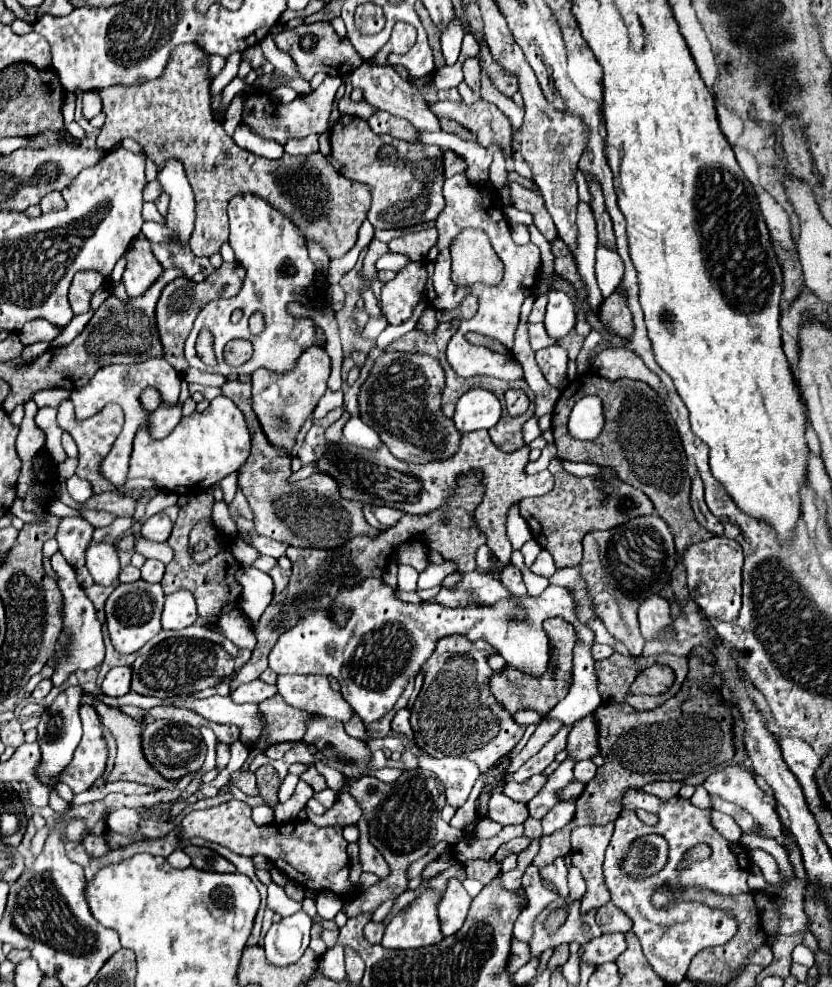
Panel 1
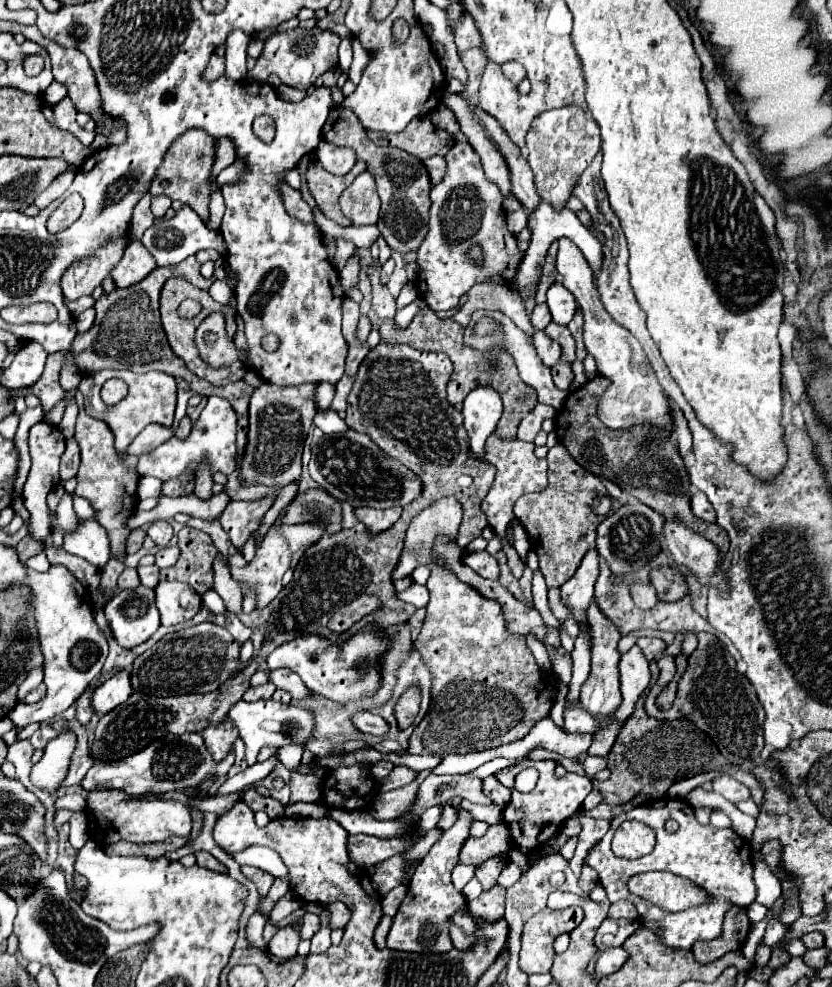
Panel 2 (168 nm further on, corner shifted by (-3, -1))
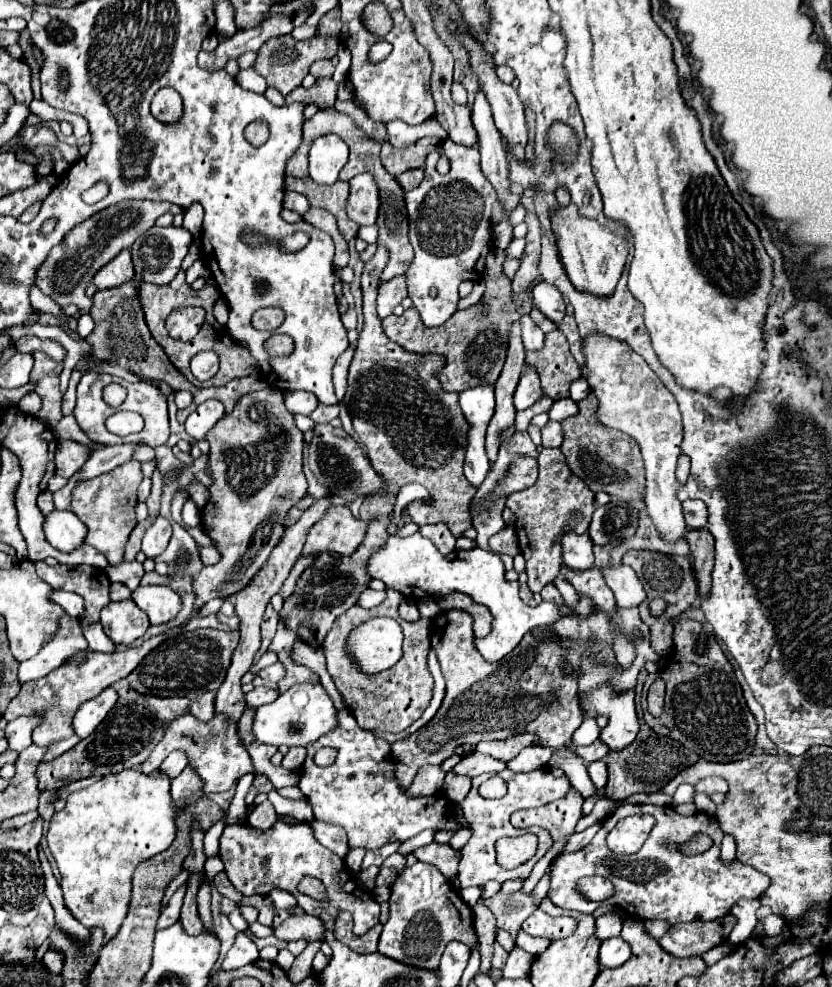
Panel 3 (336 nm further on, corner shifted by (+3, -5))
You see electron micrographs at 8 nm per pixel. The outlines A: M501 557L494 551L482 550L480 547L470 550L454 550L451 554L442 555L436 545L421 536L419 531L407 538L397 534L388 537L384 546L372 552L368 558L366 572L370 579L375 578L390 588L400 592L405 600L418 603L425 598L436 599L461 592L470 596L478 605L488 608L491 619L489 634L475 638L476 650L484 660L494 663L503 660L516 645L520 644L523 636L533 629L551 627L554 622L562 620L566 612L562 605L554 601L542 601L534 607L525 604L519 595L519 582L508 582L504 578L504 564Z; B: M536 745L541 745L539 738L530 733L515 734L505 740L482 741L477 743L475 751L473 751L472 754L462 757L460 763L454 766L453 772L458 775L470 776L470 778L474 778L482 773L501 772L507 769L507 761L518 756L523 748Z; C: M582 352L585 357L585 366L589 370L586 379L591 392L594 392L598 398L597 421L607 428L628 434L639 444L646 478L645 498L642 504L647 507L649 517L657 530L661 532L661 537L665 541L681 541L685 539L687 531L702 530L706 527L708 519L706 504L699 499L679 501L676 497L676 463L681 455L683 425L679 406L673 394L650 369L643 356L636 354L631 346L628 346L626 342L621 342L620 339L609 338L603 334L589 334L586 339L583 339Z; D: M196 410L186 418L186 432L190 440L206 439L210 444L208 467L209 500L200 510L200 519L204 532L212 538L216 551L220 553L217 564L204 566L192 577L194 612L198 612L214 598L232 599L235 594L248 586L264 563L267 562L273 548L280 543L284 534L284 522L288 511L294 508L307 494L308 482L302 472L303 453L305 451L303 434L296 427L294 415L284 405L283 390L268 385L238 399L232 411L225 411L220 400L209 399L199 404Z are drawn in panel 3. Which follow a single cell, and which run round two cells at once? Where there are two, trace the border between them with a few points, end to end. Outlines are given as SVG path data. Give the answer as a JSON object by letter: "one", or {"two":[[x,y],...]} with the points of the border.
{"A":"one","B":{"two":[[475,751],[479,750],[506,761]]},"C":{"two":[[681,501],[683,522],[687,530]]},"D":{"two":[[225,411],[206,434],[205,438]]}}

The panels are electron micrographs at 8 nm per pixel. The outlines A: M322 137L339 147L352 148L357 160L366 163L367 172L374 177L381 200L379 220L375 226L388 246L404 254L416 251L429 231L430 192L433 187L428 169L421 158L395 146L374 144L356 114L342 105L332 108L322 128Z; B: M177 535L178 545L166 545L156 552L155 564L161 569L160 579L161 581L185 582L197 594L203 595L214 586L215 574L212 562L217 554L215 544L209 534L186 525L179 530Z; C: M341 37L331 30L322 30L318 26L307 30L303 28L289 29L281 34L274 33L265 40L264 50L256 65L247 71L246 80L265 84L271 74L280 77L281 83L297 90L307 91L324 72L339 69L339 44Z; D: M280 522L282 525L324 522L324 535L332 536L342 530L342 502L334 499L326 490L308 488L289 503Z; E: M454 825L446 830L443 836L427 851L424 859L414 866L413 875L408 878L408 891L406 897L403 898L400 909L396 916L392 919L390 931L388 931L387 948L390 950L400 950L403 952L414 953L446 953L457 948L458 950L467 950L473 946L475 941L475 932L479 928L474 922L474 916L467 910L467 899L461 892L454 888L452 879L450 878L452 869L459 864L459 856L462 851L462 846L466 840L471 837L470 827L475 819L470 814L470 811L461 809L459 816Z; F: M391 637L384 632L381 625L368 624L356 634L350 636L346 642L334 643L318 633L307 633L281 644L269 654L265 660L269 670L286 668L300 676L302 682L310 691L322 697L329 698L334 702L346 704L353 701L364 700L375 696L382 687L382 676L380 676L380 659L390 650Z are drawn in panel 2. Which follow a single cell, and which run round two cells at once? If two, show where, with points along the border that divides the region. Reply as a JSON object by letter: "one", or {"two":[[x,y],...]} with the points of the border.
{"A":"one","B":{"two":[[178,545],[179,556],[176,561],[169,567],[161,569]]},"C":"one","D":"one","E":{"two":[[465,908],[459,908],[452,915],[448,925],[448,935],[453,947]]},"F":"one"}

